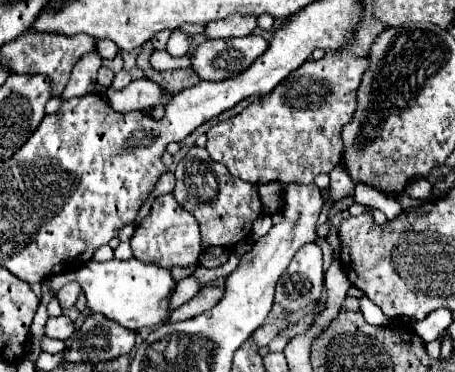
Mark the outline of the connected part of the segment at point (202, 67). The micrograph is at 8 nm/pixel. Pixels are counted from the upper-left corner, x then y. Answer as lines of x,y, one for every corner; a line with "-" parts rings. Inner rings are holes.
257,36
207,40
191,54
191,68
199,80
221,82
245,72
259,56
265,54
267,42

